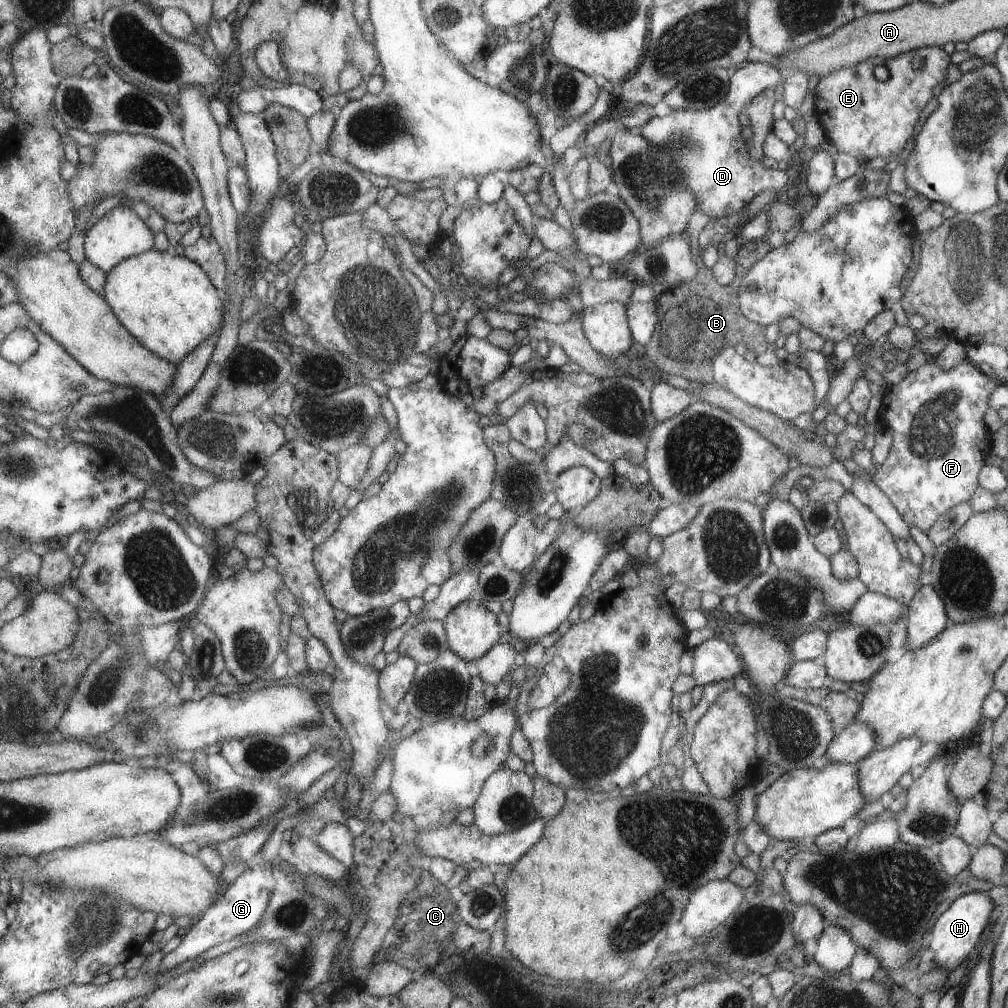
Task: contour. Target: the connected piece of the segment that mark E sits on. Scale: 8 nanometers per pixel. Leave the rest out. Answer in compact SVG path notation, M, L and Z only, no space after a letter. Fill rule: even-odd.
M923 47L909 52L903 52L895 58L869 58L855 66L835 70L820 78L814 88L814 116L823 128L824 139L835 146L838 153L850 154L856 161L867 163L872 158L886 158L901 152L905 142L913 136L913 128L921 108L927 104L936 90L944 83L950 56L941 47ZM912 60L919 60L920 65L914 68ZM875 66L883 66L887 70L887 78L879 81L873 76Z

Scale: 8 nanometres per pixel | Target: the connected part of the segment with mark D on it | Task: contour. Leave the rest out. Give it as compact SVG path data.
M745 61L735 72L729 77L729 92L725 94L725 98L719 102L719 106L715 104L715 108L709 108L705 112L671 112L667 116L651 117L645 124L640 126L641 138L647 138L651 144L655 146L663 146L667 150L675 150L675 158L677 158L677 166L685 168L683 170L683 186L689 188L689 192L695 198L696 210L711 216L711 218L722 218L739 212L745 207L749 201L757 196L759 192L772 188L776 193L780 193L780 188L785 186L788 178L785 171L778 169L765 168L760 161L749 158L745 148L745 142L740 135L742 128L742 112L747 103L769 86L776 86L783 80L783 76L779 74L777 68L773 68L768 62L754 63Z

